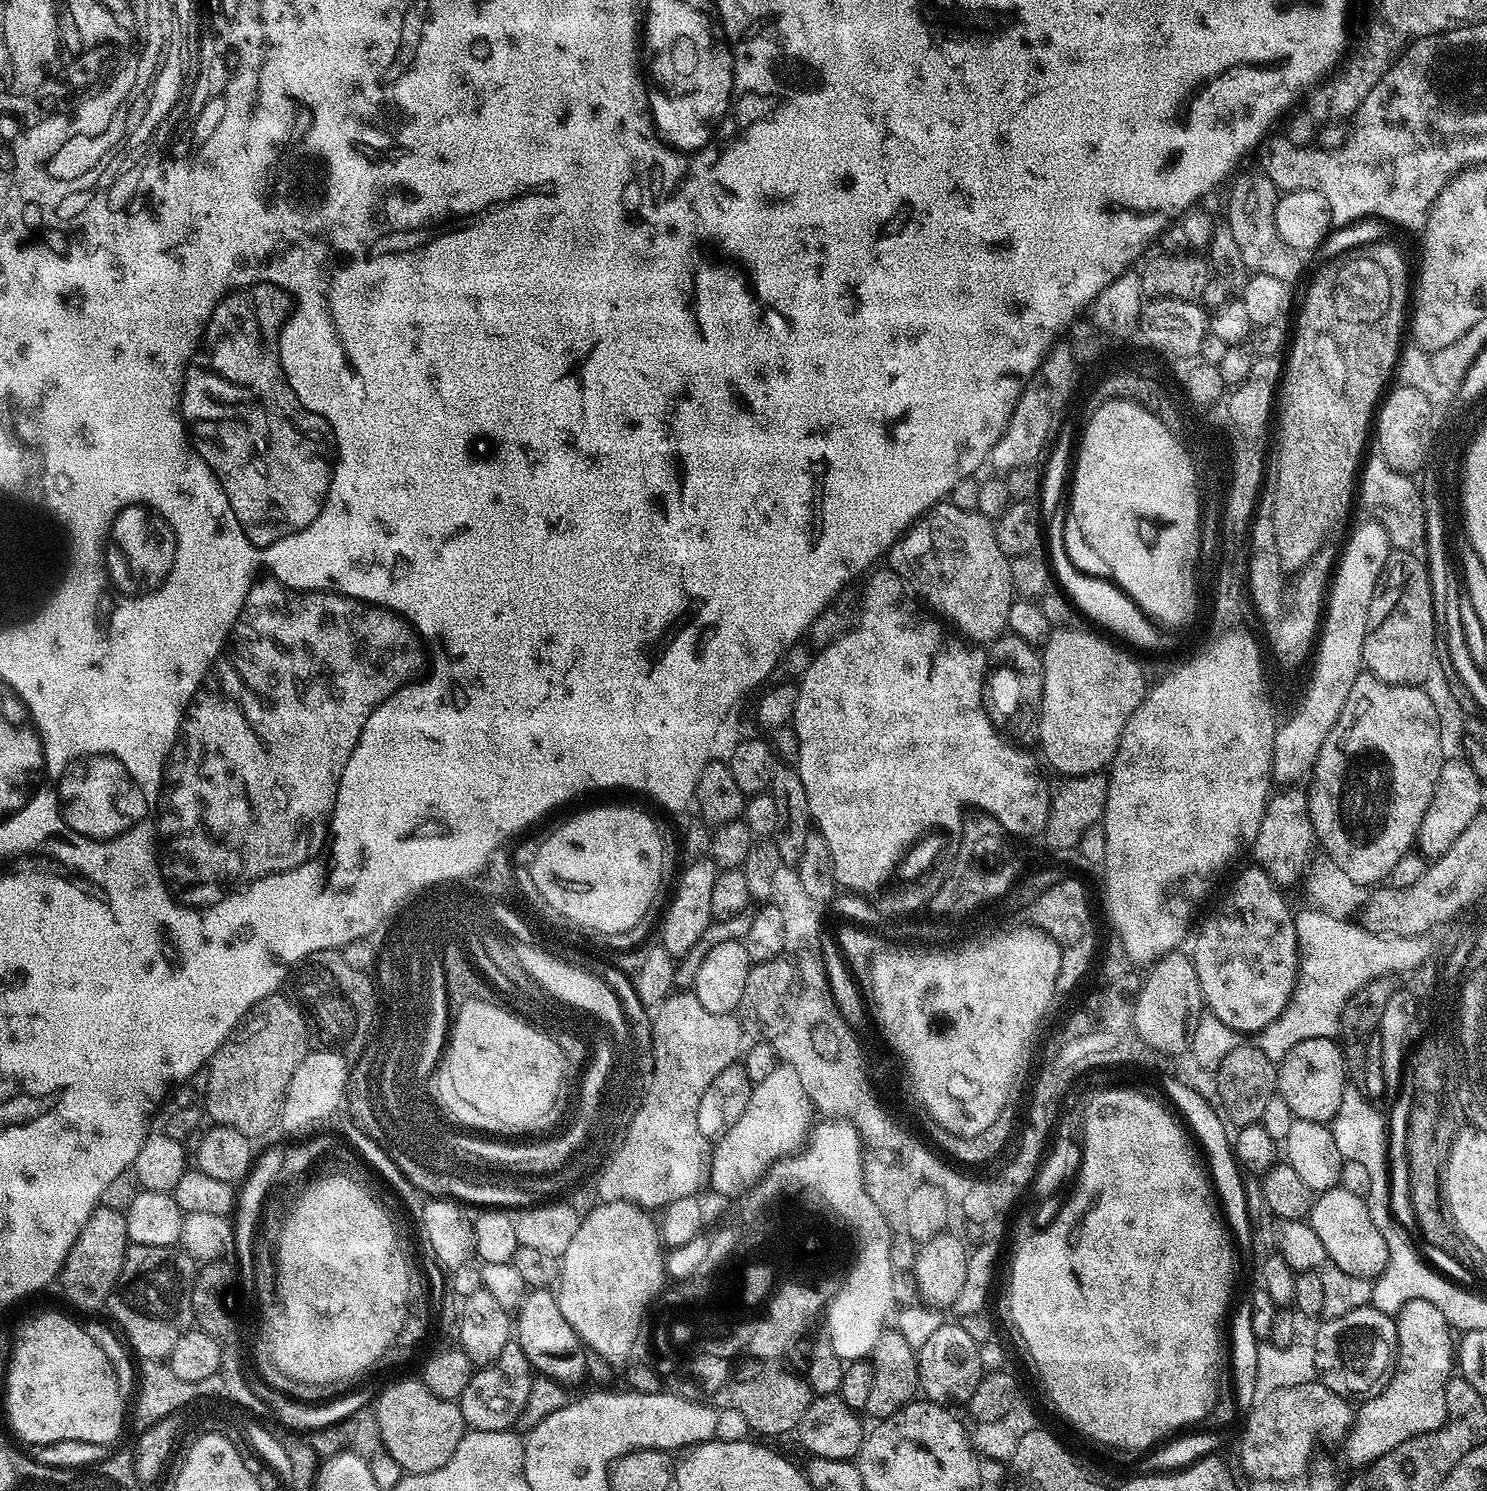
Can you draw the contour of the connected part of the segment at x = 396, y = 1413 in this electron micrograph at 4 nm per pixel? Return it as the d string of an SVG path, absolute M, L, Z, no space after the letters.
M420 1378L396 1380L389 1388L382 1389L374 1405L374 1413L383 1451L408 1474L446 1466L446 1462L450 1462L450 1454L458 1450L458 1442L462 1442L466 1431L459 1403L438 1398L438 1394L426 1387Z

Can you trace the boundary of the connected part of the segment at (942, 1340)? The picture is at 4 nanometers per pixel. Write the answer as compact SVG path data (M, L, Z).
M945 1322L917 1351L917 1385L925 1399L933 1404L965 1405L983 1376L979 1361L979 1345L958 1322Z

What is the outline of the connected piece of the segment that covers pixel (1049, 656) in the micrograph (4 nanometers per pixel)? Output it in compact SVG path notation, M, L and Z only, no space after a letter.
M1056 626L1048 633L1042 645L1044 662L1044 689L1042 690L1042 710L1038 725L1038 740L1044 751L1043 759L1061 777L1088 776L1091 772L1103 773L1116 757L1120 745L1120 735L1134 710L1144 700L1143 686L1146 672L1132 656L1127 656L1120 648L1111 644L1111 639L1092 632L1083 632L1075 626Z

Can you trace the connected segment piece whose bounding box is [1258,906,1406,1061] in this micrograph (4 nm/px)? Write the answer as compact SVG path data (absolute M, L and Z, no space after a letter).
M1305 906L1301 912L1299 909L1295 918L1300 970L1296 974L1292 1002L1273 1024L1258 1034L1258 1047L1262 1054L1275 1061L1298 1046L1298 1042L1306 1042L1306 1038L1335 1037L1340 1031L1340 1015L1349 998L1366 986L1366 982L1389 975L1394 966L1406 960L1405 953L1395 947L1391 939L1367 932L1351 919L1339 920L1311 906Z

